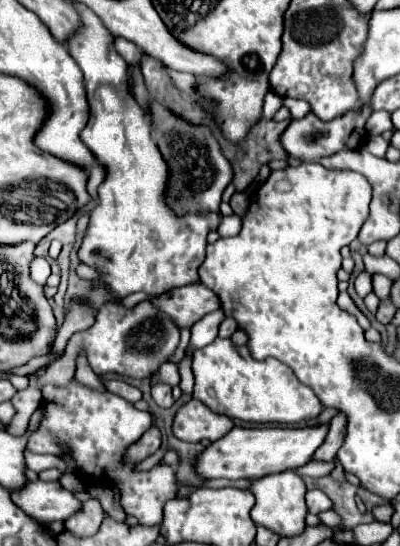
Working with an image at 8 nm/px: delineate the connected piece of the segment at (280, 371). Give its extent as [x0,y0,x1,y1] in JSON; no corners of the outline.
[193,339,323,425]

